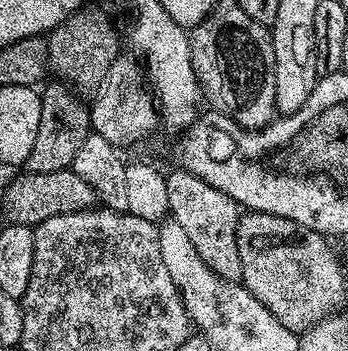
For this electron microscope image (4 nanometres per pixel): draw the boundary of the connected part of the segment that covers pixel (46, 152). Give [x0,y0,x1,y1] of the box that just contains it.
[25,84,93,175]

